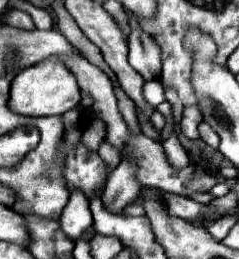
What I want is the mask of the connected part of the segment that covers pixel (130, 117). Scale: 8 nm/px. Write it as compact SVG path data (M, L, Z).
M115 87L115 95L117 95L117 99L119 99L119 111L125 115L125 121L127 121L127 125L129 125L129 129L131 129L133 133L139 133L139 123L137 123L137 117L135 117L133 101L121 91L121 87L119 87L119 89Z

